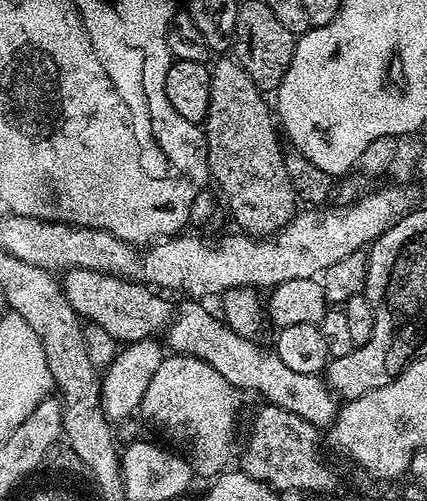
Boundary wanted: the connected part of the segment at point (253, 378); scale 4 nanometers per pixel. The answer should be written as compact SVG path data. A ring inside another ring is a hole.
M83 267L69 268L63 275L66 276L60 279L62 292L68 297L68 305L76 309L79 319L87 324L100 325L100 329L117 339L119 344L149 339L157 336L157 331L167 326L164 343L171 352L192 355L201 362L207 362L239 392L256 391L266 398L263 400L269 406L288 409L288 413L304 417L304 421L319 429L329 428L338 416L339 400L326 386L322 375L296 373L288 369L288 365L284 365L284 361L280 361L273 350L264 351L254 339L245 339L240 337L240 333L232 333L232 329L215 312L214 316L208 308L198 304L201 302L186 301L190 303L180 304L170 323L170 303L165 299L167 296L147 284Z

